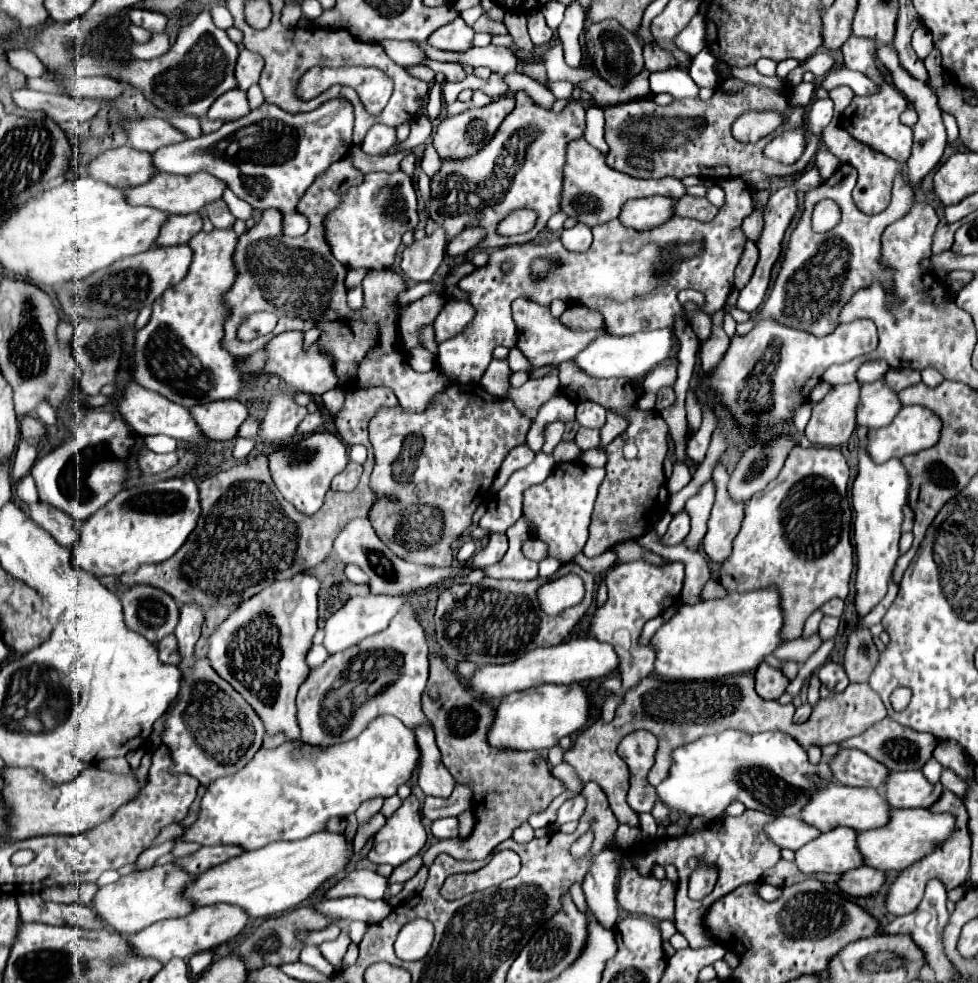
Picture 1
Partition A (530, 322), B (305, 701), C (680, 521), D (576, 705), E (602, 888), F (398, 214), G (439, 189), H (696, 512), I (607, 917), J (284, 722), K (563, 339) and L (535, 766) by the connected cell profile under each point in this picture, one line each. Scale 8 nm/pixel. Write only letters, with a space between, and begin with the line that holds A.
A K
B
C
D
E I
F
G
H
J
L

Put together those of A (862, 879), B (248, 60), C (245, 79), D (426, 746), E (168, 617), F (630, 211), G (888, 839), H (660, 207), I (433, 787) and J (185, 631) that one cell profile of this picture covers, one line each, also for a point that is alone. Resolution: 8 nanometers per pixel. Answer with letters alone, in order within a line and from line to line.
A
B C
D I
E
F H
G
J

